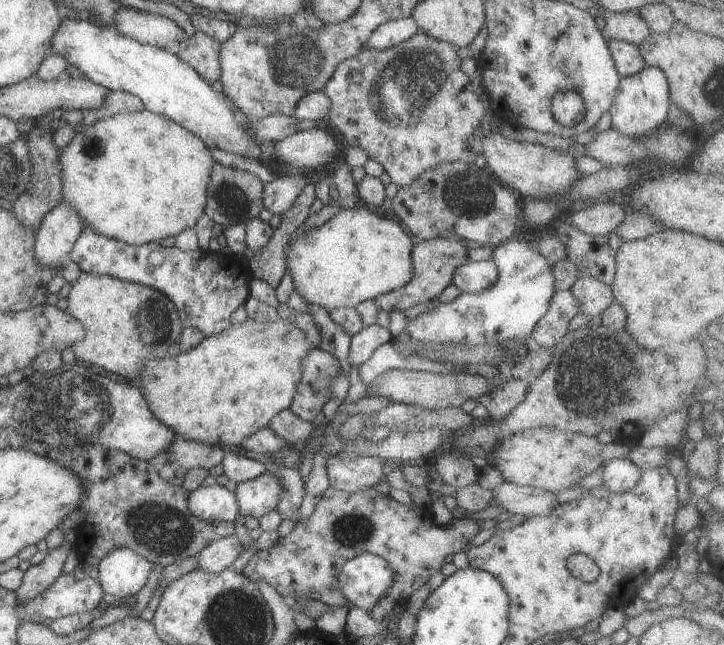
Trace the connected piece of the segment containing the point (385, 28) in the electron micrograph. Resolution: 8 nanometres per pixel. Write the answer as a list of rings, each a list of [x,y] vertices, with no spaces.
[[[412,16],[390,20],[378,26],[363,43],[362,50],[389,50],[403,41],[409,40],[419,32]]]

